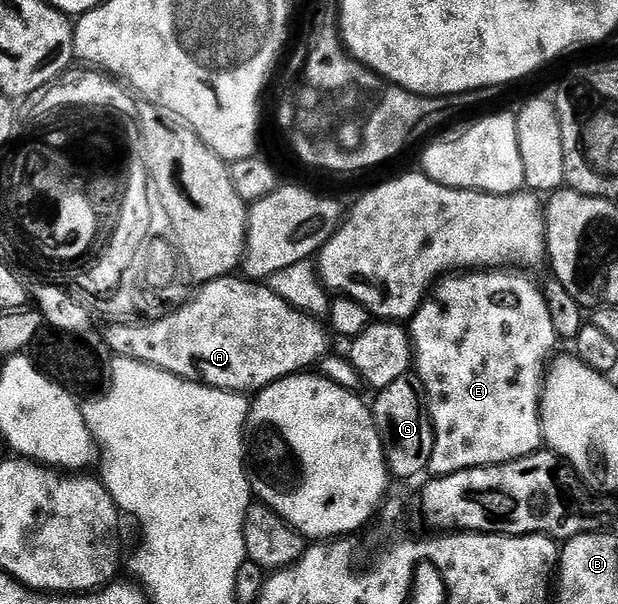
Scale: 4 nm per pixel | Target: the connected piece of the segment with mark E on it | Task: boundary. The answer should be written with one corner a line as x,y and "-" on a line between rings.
472,270
467,274
449,275
447,278
441,279
429,291
424,303
420,305
420,309
410,317
414,372
420,377
424,387
424,394
428,401
428,413
434,430
434,454
430,454
428,463
428,472
433,477
449,476
471,468
489,468
495,464
509,464
541,451
544,444
544,435
540,429
540,389
544,387
546,361
557,351
555,348
556,344
558,345
558,337
554,330
554,322
550,322
550,310
544,301
543,291
539,287
535,288
526,277
519,276
516,272
519,271

